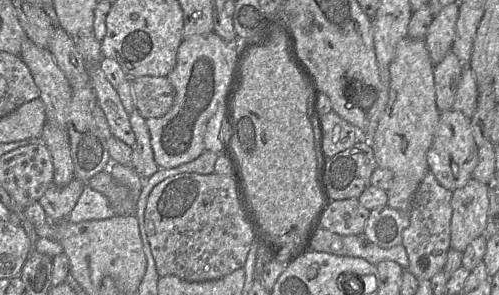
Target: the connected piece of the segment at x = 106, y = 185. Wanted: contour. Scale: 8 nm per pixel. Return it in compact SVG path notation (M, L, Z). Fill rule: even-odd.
M103 170L95 174L87 185L107 198L116 216L135 216L139 197L134 197L111 172Z

